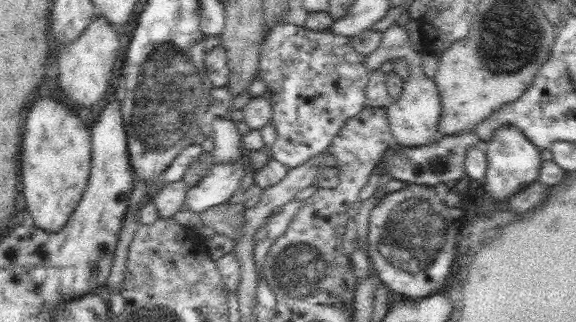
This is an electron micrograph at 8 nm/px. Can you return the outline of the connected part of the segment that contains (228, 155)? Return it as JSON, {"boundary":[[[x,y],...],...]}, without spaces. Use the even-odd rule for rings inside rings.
{"boundary":[[[217,117],[211,124],[214,150],[211,152],[216,163],[235,163],[241,159],[242,135],[237,131],[236,123],[226,117]]]}

